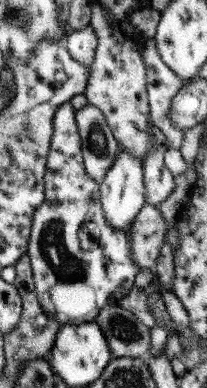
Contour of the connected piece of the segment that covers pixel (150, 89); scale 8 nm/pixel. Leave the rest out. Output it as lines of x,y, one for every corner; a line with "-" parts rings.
153,38
144,39
140,54
143,65
146,69
145,77
148,99
148,119
161,130
169,148
179,149
183,131
185,129
175,127
168,120
168,117
166,117
166,111
169,109
170,99
175,95
175,93
177,93
177,90
184,84
184,81
181,78
178,78
178,75
175,75
175,73
173,73
171,69
163,63
163,61
161,61

